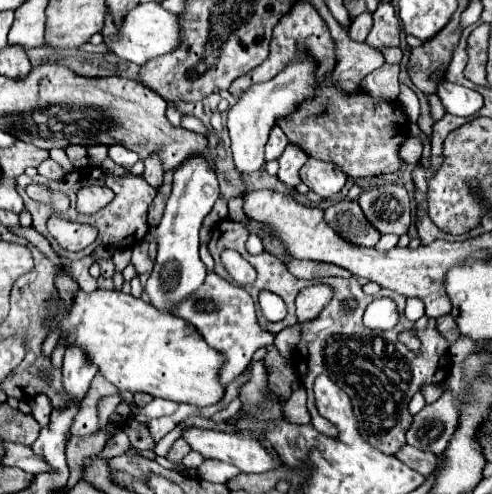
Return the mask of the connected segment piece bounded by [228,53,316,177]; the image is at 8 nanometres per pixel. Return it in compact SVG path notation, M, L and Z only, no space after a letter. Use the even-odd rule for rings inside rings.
M300 53L284 71L280 71L274 79L266 83L256 83L244 91L240 101L230 107L228 113L228 131L232 139L232 155L234 155L234 167L246 177L254 171L258 171L266 159L264 159L264 145L268 141L268 133L274 127L276 119L282 115L288 115L298 107L298 103L306 101L308 95L314 91L314 71L316 63L312 57Z

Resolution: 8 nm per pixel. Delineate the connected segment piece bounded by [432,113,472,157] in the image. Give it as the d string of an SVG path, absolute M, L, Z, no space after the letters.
M446 113L445 116L434 125L434 135L432 135L432 157L434 157L434 155L442 155L444 139L446 139L446 135L448 135L452 129L460 127L462 123L467 123L471 121L471 119L472 118L457 117Z

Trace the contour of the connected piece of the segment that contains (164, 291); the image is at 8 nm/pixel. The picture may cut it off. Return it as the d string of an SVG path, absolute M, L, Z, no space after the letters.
M194 155L188 159L188 163L182 163L174 171L174 185L172 195L166 203L164 217L160 225L152 231L158 239L158 255L156 265L144 285L144 291L148 293L152 305L162 313L172 313L172 307L178 307L192 291L196 291L206 277L206 267L198 257L198 231L202 225L202 219L210 213L214 201L220 195L216 169L208 161L206 155Z

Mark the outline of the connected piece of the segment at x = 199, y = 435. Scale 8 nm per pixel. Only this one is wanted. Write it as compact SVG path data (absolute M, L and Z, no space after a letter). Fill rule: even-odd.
M184 427L182 439L202 457L226 461L244 473L264 473L282 465L282 461L272 457L260 441L240 439L238 435L226 431Z

